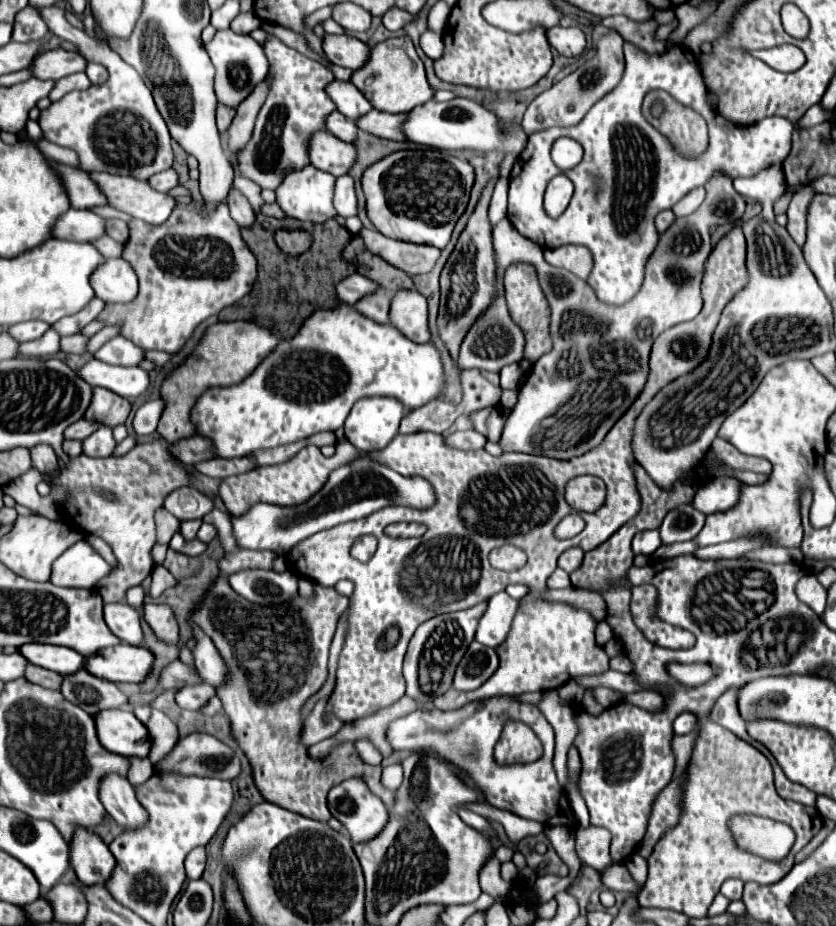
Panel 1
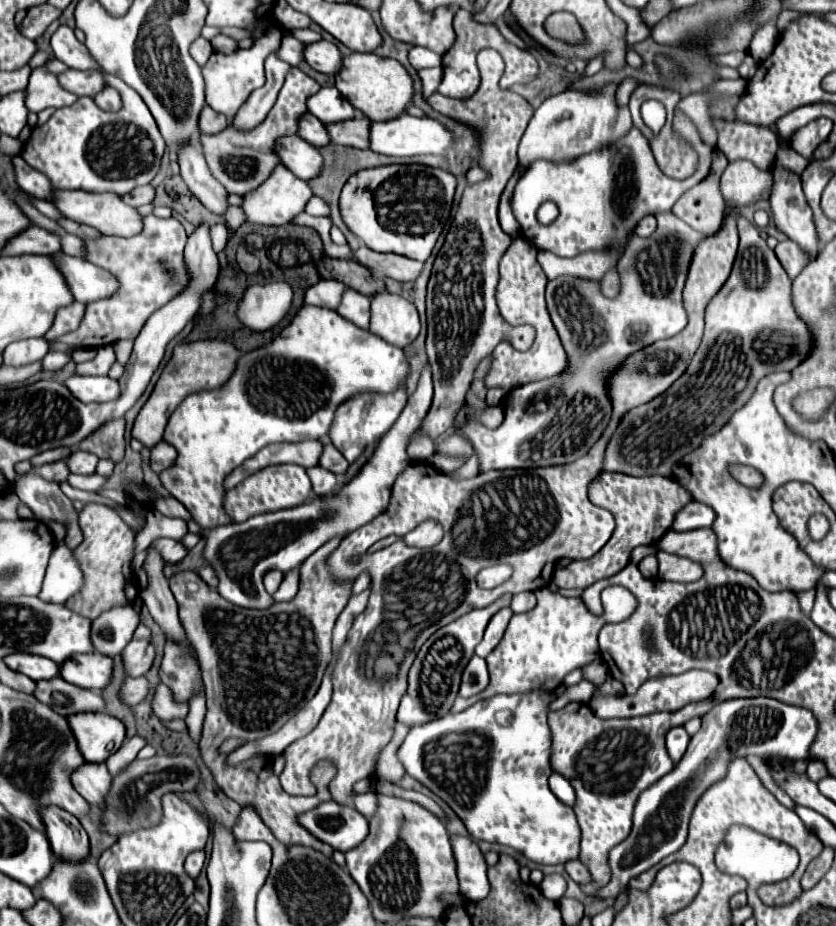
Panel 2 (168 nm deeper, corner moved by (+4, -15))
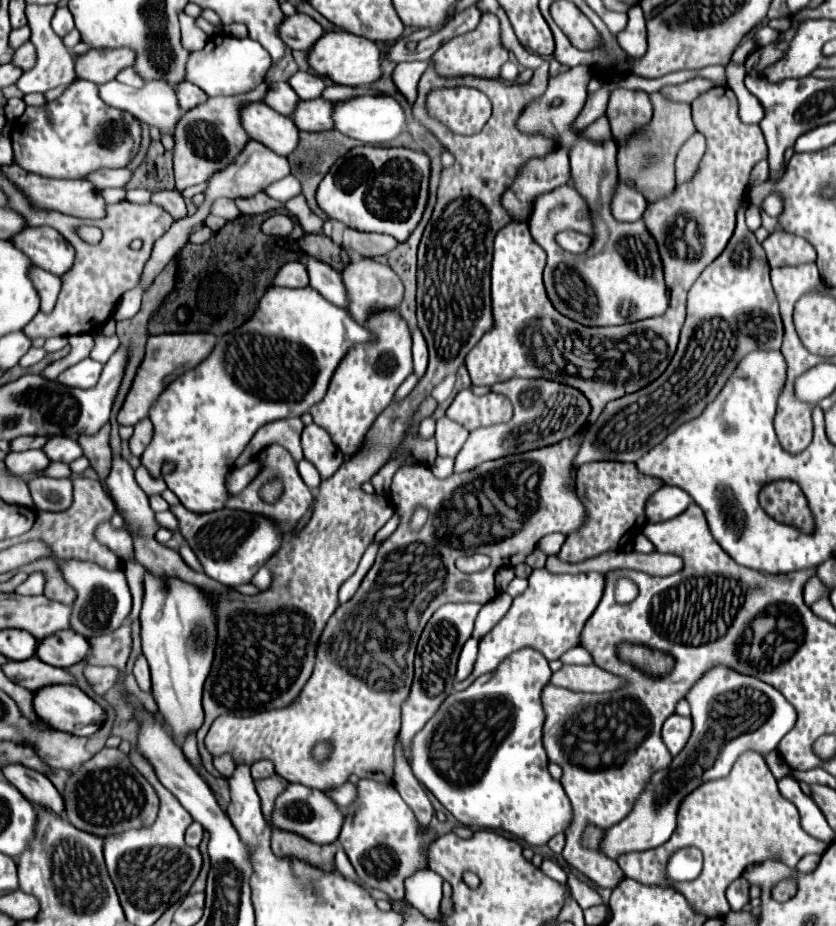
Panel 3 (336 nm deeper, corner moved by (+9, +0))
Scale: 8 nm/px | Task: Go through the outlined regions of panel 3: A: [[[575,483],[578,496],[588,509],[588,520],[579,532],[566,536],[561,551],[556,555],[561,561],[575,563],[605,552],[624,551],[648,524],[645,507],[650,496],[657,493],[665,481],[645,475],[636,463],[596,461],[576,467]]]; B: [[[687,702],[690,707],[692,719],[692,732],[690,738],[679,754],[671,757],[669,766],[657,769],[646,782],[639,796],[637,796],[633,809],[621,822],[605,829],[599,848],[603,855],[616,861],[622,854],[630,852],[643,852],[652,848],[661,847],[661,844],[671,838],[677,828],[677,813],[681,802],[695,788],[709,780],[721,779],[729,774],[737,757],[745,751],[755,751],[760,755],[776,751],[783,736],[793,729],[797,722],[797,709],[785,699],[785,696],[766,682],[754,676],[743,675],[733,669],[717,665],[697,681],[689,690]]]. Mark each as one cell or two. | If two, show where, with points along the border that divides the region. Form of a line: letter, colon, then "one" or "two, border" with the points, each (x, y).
A: one
B: one

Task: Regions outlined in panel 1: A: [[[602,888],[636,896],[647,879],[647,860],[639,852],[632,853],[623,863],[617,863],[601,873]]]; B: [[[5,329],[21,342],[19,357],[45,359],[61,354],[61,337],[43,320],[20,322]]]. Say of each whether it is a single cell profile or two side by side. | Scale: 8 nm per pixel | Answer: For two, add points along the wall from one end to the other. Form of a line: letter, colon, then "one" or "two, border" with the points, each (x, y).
A: two, border (623, 863), (631, 877), (642, 885)
B: two, border (50, 328), (42, 335), (21, 343)

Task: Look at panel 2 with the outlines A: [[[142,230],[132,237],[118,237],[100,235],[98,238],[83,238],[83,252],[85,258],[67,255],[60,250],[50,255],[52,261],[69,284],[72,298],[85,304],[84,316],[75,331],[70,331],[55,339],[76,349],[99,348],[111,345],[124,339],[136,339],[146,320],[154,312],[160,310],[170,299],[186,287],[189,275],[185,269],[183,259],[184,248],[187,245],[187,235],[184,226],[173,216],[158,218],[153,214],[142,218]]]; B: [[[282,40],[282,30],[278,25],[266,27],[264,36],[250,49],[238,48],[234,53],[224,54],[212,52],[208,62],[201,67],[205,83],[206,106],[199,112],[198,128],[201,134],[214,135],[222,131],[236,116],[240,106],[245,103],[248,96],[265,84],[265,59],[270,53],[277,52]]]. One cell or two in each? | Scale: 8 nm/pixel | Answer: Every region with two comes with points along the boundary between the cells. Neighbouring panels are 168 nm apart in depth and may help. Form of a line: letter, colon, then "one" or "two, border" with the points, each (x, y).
A: two, border (84, 260), (88, 260), (107, 270), (118, 283), (117, 289), (112, 294), (85, 304)
B: two, border (206, 104), (213, 110), (221, 112), (229, 121)

